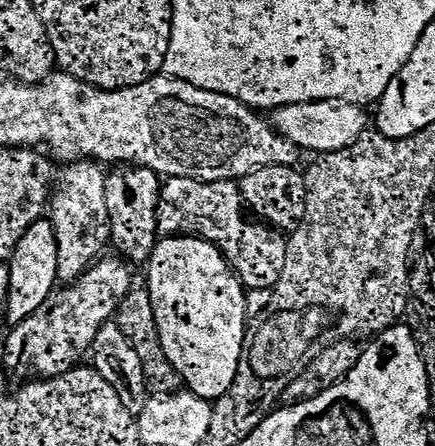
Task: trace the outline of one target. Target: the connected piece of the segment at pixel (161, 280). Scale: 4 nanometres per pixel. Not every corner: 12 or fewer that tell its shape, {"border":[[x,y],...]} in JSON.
{"border":[[208,240],[145,270],[165,356],[219,400],[241,374],[248,293]]}

